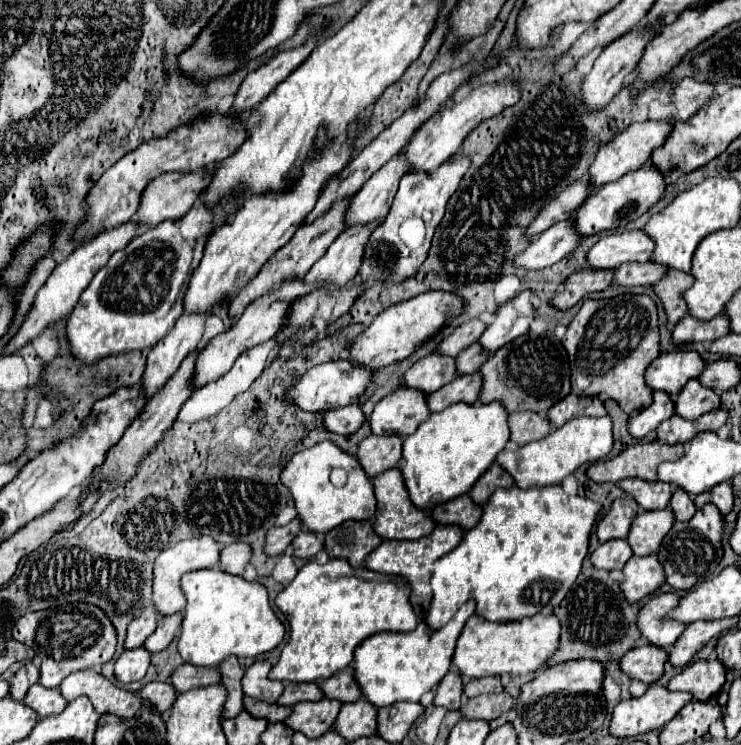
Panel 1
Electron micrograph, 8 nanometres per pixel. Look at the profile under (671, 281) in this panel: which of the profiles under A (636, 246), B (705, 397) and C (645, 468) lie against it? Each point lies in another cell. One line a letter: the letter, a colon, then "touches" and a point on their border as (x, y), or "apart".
A: apart
B: apart
C: apart

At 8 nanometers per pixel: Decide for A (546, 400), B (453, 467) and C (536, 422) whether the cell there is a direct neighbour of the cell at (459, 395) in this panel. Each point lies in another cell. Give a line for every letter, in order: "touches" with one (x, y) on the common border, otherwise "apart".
A: touches (482, 384)
B: touches (455, 403)
C: apart

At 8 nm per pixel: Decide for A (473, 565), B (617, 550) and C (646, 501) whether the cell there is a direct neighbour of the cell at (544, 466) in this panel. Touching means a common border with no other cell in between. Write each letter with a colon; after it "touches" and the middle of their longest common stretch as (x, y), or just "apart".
A: touches (536, 486)
B: apart
C: apart

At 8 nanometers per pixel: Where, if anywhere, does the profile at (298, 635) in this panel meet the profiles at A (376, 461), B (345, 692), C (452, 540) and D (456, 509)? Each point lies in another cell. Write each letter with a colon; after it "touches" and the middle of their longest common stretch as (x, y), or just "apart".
A: apart
B: touches (336, 672)
C: touches (410, 600)
D: apart

